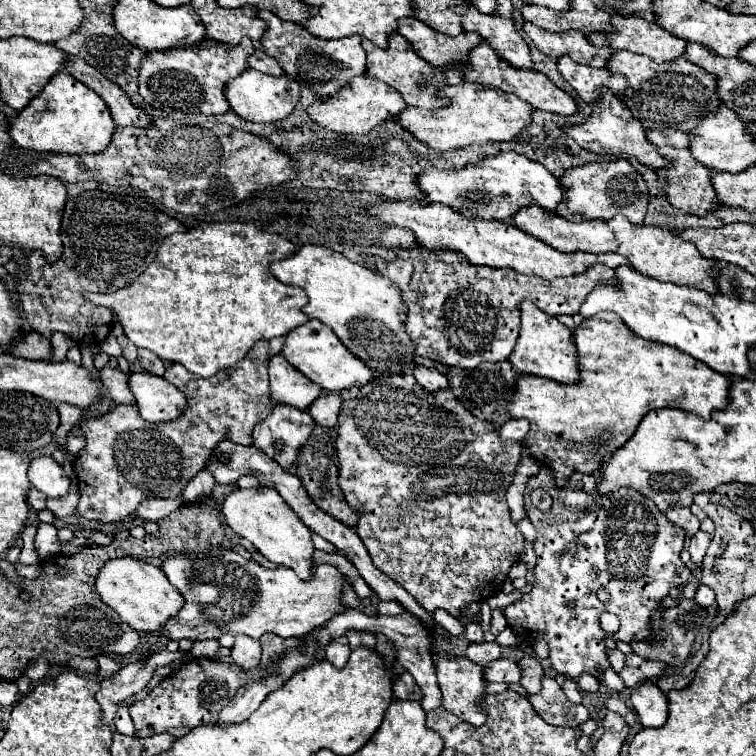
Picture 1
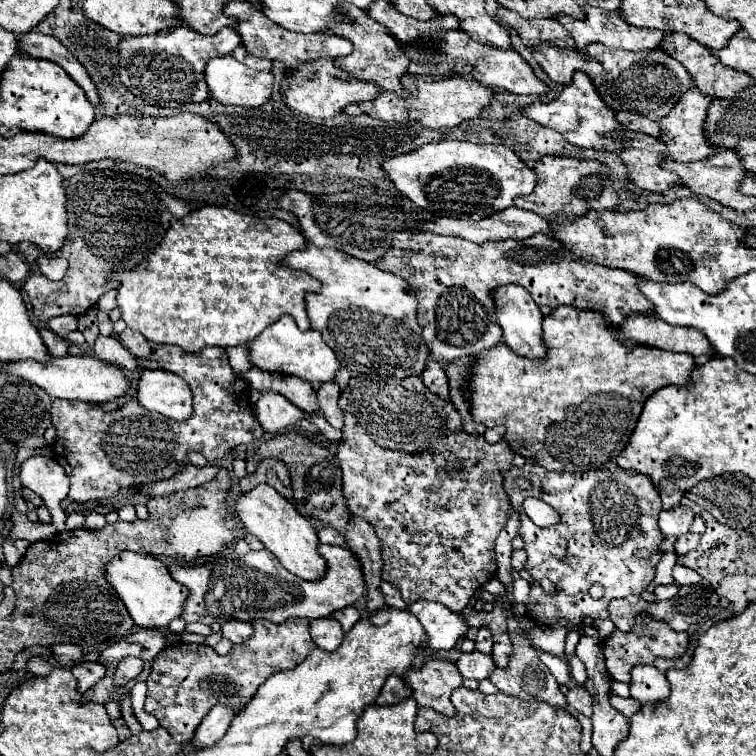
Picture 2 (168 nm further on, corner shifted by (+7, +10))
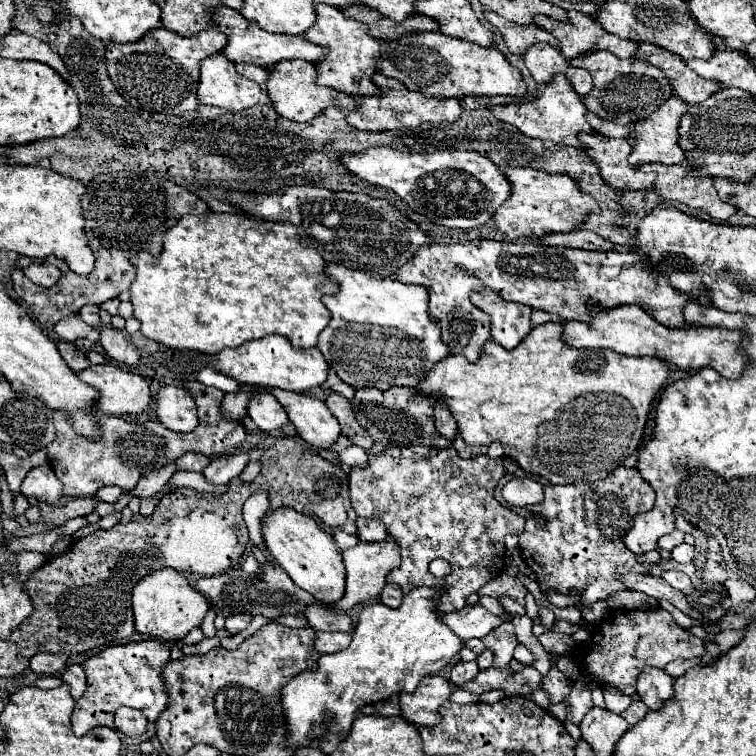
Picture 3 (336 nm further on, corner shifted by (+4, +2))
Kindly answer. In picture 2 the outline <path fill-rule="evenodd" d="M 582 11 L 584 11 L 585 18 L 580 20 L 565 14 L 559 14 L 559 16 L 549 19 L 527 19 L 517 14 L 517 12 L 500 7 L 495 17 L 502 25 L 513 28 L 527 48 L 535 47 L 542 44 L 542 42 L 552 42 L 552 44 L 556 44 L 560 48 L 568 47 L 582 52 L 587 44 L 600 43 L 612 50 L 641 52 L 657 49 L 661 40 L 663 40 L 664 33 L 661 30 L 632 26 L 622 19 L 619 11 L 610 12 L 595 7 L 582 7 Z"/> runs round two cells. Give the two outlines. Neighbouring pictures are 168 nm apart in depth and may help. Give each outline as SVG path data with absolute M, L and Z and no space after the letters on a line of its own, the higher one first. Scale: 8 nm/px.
M504 7L498 8L495 17L502 25L513 28L527 48L552 42L560 48L575 49L571 34L555 18L527 19Z
M582 7L584 19L575 19L572 16L559 14L555 19L567 29L571 34L576 51L583 51L585 46L590 43L600 43L612 50L629 50L631 52L641 52L644 50L657 49L663 40L664 33L661 30L651 30L647 28L637 28L628 24L622 19L619 11L610 12L595 7Z

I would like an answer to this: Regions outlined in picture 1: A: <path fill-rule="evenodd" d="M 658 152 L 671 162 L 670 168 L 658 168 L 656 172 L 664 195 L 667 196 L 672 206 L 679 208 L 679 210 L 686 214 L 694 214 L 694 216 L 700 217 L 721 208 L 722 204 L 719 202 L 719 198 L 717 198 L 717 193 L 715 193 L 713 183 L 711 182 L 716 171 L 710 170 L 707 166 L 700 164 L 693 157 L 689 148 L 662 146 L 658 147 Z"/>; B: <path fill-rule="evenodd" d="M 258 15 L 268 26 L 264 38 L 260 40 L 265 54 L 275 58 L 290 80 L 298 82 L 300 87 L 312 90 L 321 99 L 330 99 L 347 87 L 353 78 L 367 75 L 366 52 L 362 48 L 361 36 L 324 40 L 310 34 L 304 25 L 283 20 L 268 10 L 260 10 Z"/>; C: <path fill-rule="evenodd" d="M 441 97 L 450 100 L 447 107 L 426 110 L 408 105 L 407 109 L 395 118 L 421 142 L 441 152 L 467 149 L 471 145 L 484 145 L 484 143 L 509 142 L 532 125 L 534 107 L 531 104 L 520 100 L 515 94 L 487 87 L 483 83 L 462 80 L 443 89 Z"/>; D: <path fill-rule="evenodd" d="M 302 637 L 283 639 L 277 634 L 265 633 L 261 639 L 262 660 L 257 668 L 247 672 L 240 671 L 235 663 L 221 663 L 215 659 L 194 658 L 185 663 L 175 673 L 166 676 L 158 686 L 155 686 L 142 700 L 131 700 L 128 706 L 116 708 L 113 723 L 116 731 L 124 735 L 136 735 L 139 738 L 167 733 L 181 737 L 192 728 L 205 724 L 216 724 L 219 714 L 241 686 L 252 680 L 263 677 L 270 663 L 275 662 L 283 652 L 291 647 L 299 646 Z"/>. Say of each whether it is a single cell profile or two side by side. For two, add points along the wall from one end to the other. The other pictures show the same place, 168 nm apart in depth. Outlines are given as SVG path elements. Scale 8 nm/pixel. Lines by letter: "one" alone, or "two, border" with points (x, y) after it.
A: one
B: one
C: one
D: two, border (128, 706), (127, 711), (133, 722), (136, 734)

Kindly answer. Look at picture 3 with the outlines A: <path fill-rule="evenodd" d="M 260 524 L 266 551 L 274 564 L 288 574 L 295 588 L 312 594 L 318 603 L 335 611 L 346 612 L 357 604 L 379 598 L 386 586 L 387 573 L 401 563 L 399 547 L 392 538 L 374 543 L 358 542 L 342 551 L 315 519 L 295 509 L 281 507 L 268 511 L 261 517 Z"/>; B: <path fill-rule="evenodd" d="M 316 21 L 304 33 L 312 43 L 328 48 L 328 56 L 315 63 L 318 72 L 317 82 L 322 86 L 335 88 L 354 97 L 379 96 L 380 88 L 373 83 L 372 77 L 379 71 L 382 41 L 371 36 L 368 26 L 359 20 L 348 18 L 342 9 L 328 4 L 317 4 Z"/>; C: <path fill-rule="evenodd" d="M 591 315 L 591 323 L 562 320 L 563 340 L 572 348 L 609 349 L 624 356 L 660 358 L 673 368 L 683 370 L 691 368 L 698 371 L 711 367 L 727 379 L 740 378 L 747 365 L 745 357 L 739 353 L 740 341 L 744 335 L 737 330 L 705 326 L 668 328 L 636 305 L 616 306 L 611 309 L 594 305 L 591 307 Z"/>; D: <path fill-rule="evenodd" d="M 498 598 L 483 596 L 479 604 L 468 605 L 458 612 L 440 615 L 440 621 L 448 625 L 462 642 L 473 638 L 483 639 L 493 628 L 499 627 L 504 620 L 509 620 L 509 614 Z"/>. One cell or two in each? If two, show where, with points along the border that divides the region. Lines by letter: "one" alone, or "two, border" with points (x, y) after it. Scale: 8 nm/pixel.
A: two, border (341, 550), (340, 555), (345, 571), (344, 591), (336, 601), (328, 605)
B: one
C: one
D: two, border (479, 603), (494, 615), (504, 619)

